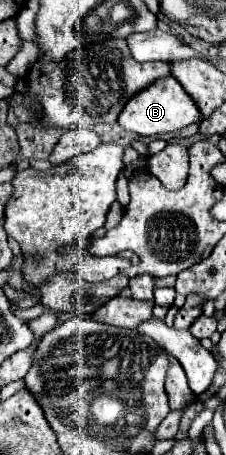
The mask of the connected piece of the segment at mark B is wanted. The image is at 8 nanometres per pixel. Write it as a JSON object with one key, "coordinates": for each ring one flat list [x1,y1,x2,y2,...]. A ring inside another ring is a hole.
{"coordinates":[[165,77,165,79,157,79,157,83,151,83,149,87,145,87,145,91,139,91,137,95,133,95,133,101,125,103,125,109,121,111,117,123,127,131,133,131,141,137,149,137,149,135,181,131,183,127,195,123,199,119,199,115,201,113,199,113,197,105,185,93,181,83,175,81,173,77]]}

